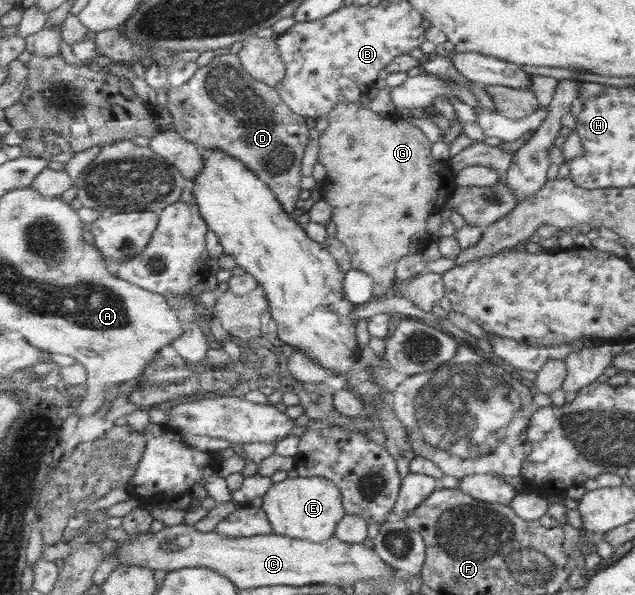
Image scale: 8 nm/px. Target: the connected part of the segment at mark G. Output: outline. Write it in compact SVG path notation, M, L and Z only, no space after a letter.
M357 103L337 104L337 107L327 117L329 125L326 130L320 134L318 140L319 154L318 162L321 163L327 171L325 180L322 182L321 199L327 201L333 207L332 221L336 227L336 239L340 240L346 247L350 256L352 267L363 271L374 280L374 297L383 299L389 296L396 281L396 268L399 260L405 256L413 254L423 254L427 246L431 245L433 236L427 231L427 219L435 217L435 213L440 213L444 207L448 206L451 193L455 191L455 173L454 169L445 160L436 160L435 153L431 153L431 137L427 137L427 129L419 129L419 125L411 125L411 120L404 120L403 117L391 117L391 114L375 113L370 108L361 107Z

